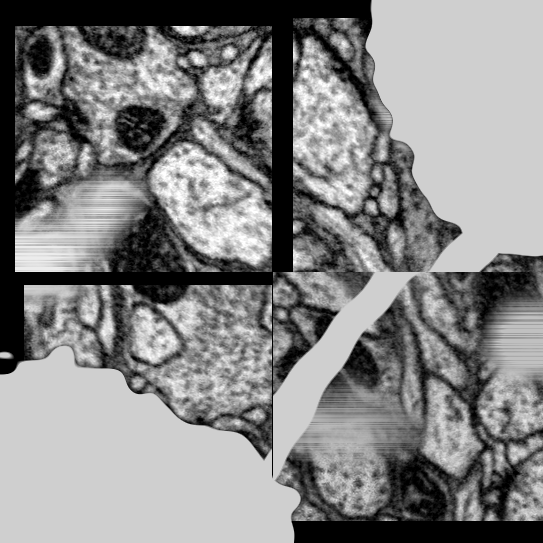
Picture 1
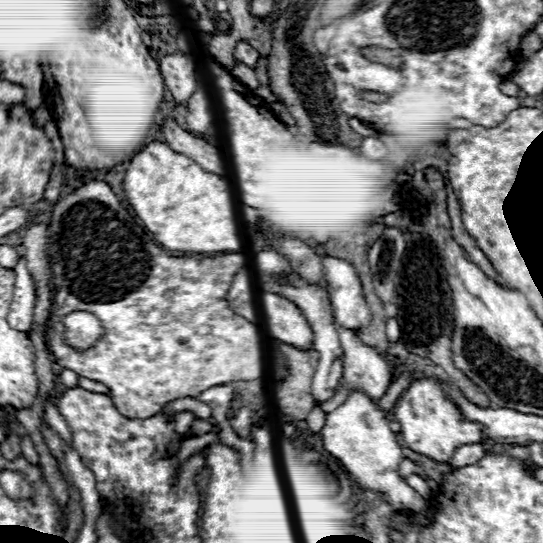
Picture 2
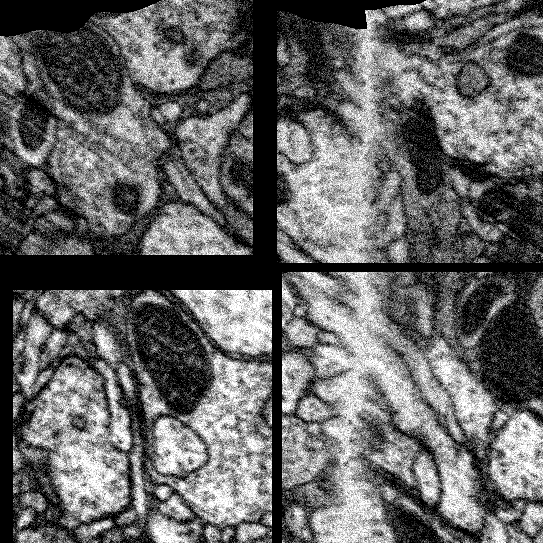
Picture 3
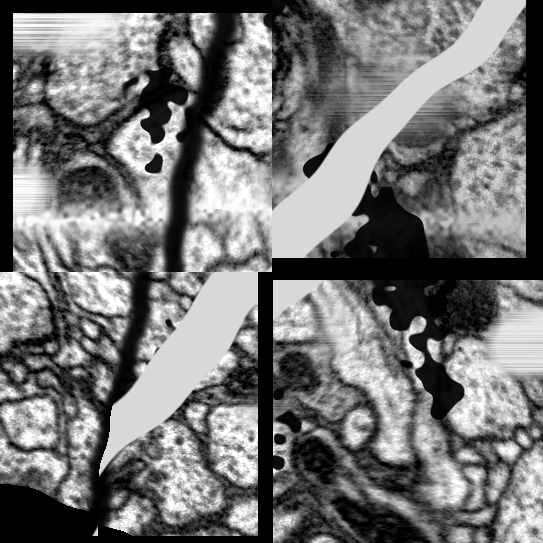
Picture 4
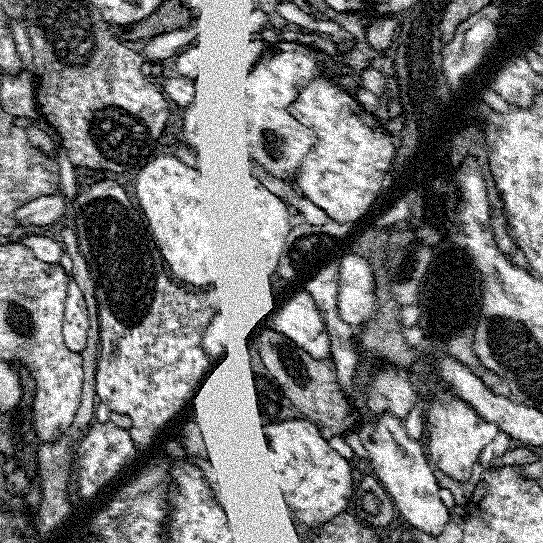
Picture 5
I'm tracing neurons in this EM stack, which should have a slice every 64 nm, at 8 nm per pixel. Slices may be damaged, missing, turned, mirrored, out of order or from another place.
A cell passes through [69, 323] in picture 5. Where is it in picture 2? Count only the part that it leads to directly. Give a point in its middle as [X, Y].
[24, 302]

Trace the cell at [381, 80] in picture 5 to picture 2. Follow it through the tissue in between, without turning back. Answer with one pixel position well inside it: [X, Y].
[245, 53]

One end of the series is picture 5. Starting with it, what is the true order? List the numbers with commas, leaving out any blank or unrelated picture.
5, 2, 1, 3, 4

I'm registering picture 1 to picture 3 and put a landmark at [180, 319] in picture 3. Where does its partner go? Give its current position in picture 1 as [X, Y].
[145, 212]

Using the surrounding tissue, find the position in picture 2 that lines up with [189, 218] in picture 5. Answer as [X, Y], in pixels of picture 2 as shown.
[191, 209]

